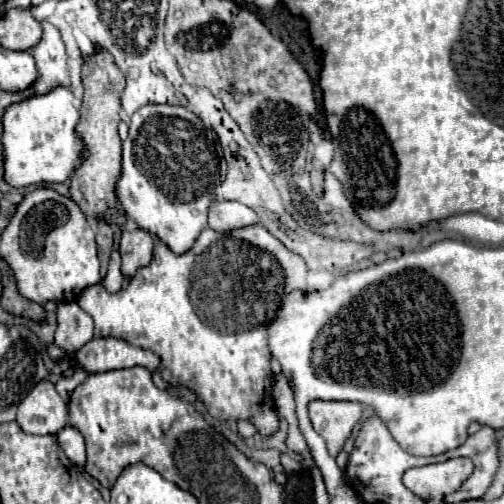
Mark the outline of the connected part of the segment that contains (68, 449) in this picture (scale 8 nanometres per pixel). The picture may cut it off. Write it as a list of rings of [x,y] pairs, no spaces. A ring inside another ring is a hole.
[[[66,424],[64,428],[58,430],[56,434],[64,454],[78,466],[84,466],[86,462],[86,450],[84,450],[84,436],[80,434],[80,430],[76,430],[72,424]]]

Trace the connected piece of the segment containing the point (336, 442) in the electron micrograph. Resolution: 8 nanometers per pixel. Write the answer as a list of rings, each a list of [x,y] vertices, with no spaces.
[[[310,402],[310,420],[314,430],[324,438],[330,456],[342,452],[344,442],[350,438],[352,428],[362,418],[358,402]]]

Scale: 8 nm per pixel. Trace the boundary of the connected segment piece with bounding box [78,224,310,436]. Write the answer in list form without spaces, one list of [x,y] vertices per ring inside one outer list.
[[[260,224],[236,228],[230,232],[216,232],[204,228],[194,246],[184,254],[174,254],[164,242],[154,246],[152,262],[116,294],[108,294],[100,284],[88,286],[78,304],[94,320],[94,336],[120,336],[134,346],[152,350],[160,356],[160,374],[166,382],[192,388],[206,404],[208,412],[220,420],[250,420],[260,434],[268,436],[278,430],[278,412],[274,410],[270,386],[270,350],[268,326],[276,320],[284,296],[292,290],[310,290],[306,262],[290,252],[278,238],[274,238]]]

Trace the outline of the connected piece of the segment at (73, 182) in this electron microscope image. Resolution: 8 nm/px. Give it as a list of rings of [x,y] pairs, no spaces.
[[[96,48],[94,54],[84,56],[82,86],[84,86],[84,98],[76,134],[84,144],[84,152],[82,152],[82,164],[70,176],[70,196],[88,218],[104,218],[108,222],[124,226],[126,218],[114,204],[116,198],[114,186],[120,176],[122,142],[118,138],[118,124],[120,124],[120,96],[124,92],[126,78],[116,66],[112,54],[104,48]]]

